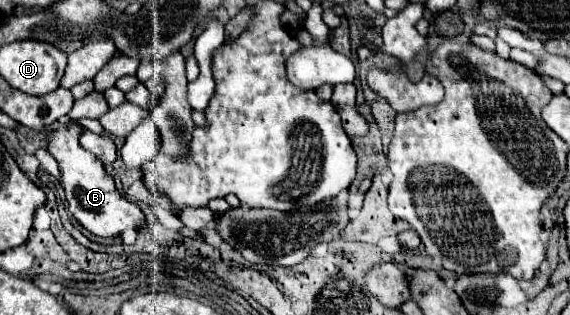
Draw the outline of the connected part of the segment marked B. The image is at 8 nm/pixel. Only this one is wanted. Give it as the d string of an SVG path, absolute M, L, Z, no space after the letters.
M76 122L68 124L62 130L56 130L48 136L48 152L58 160L58 166L62 170L62 186L68 198L68 206L72 216L92 234L102 238L114 238L122 236L124 230L140 230L146 228L146 216L138 208L138 204L128 202L120 196L120 192L114 186L114 178L104 170L104 164L92 156L88 150L84 150L78 142L84 128Z

